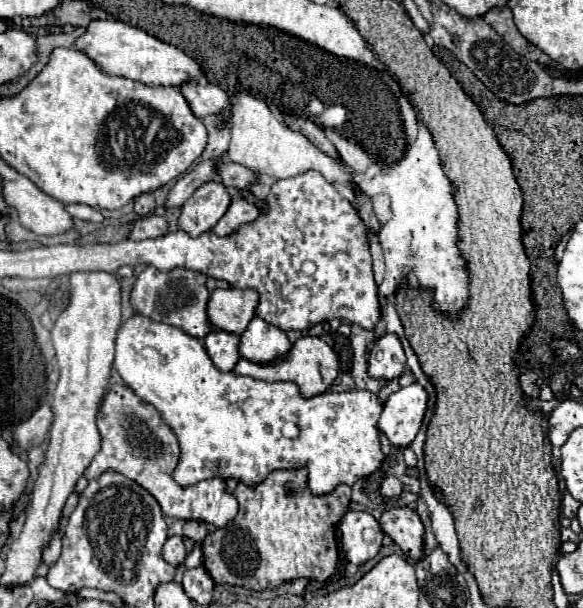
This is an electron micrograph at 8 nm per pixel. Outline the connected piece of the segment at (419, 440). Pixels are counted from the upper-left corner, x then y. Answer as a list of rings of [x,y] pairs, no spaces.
[[[421,429],[421,433],[419,433],[419,435],[415,437],[415,441],[411,443],[411,449],[413,449],[413,451],[415,451],[415,455],[417,455],[417,469],[425,467],[425,465],[423,465],[423,443],[425,443],[423,431],[425,431],[425,429]]]

